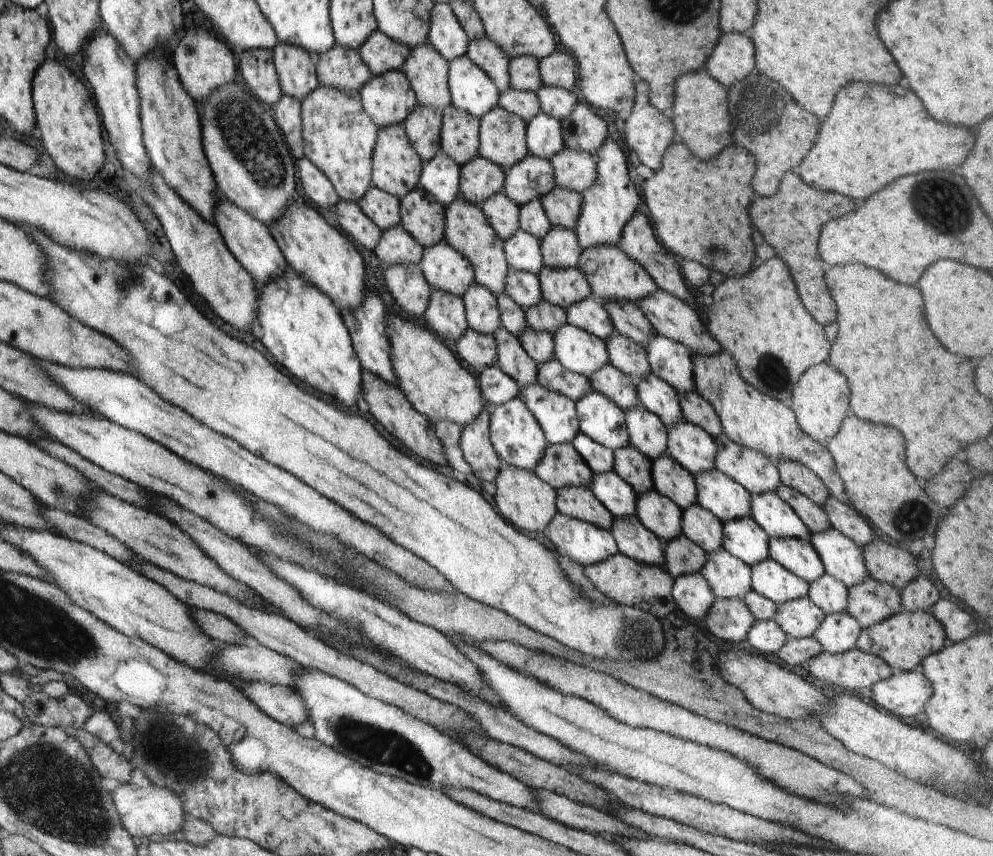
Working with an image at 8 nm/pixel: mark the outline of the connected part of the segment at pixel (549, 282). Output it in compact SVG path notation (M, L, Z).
M543 266L537 275L543 298L564 310L571 304L592 296L590 285L577 266L563 269Z

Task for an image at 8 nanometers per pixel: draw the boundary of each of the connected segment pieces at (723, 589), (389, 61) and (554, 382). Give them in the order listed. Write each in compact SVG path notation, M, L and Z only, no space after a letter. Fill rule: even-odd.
M724 547L707 554L701 573L716 599L742 599L751 588L751 568Z
M376 29L357 50L373 75L398 70L410 54L408 45L392 40L380 29Z
M556 357L537 366L537 383L548 390L559 392L576 402L591 388L589 379L581 374L571 373Z

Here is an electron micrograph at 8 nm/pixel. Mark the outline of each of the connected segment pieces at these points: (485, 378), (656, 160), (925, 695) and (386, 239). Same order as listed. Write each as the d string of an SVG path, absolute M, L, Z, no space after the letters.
M498 364L484 368L478 376L482 396L492 408L519 396L521 388L518 383L514 378L510 378Z
M637 79L635 83L635 103L630 117L625 121L624 135L627 145L636 152L641 164L645 164L655 172L662 168L662 157L666 149L676 141L675 126L669 114L660 112L649 101L649 86L647 82Z
M914 669L879 680L870 690L878 708L903 720L922 712L933 691L924 673Z
M400 224L383 232L373 252L387 265L420 264L423 246Z

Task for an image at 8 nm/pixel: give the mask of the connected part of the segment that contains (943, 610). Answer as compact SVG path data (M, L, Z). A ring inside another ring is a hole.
M948 598L938 599L932 606L931 613L938 622L943 624L944 630L952 642L962 642L976 632L976 622L974 622L972 614L962 610L958 604L954 604Z

